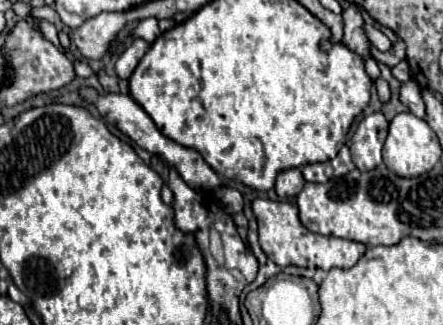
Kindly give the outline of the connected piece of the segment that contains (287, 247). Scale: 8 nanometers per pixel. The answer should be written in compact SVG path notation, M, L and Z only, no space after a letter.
M255 198L251 202L251 210L257 218L259 224L259 244L263 252L269 256L279 266L303 266L303 268L351 268L365 252L365 244L345 240L345 238L335 238L335 236L321 236L311 230L305 230L303 224L299 222L299 210L289 204L289 202L277 202L277 200L267 200L267 198Z

